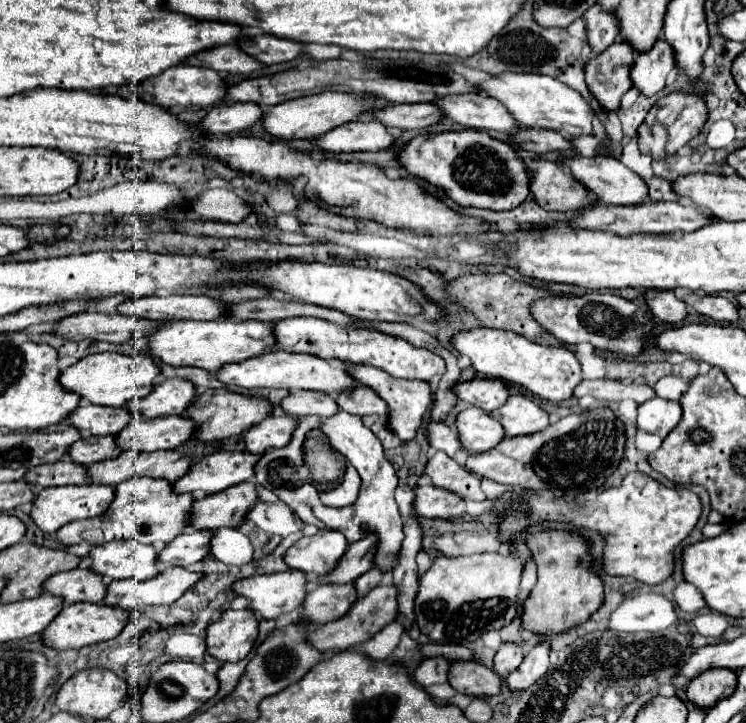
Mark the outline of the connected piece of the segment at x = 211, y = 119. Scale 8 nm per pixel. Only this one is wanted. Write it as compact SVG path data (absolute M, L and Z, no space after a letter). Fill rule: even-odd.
M234 102L234 104L222 104L214 106L206 118L200 122L202 130L210 130L210 134L232 134L242 132L256 124L262 118L262 106L254 102Z

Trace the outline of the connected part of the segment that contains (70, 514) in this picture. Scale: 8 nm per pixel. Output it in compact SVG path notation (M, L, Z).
M82 484L82 486L42 488L34 496L34 500L32 500L30 518L34 520L34 524L42 532L54 534L58 528L62 528L64 524L68 524L72 520L84 520L84 518L92 518L92 516L104 514L106 512L106 506L110 506L112 500L114 500L112 486L104 486L104 484Z

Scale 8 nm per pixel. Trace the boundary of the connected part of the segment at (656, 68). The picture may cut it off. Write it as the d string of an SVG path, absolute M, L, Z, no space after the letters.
M660 40L646 52L638 52L632 66L632 82L642 94L654 96L664 88L670 72L676 68L674 50L666 40Z

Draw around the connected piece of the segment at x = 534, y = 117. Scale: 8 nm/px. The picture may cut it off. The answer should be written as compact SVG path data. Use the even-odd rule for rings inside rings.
M500 74L488 82L482 82L480 92L498 98L510 112L514 112L514 118L518 118L522 126L562 130L570 138L592 134L592 106L582 98L580 92L556 78L542 74Z

